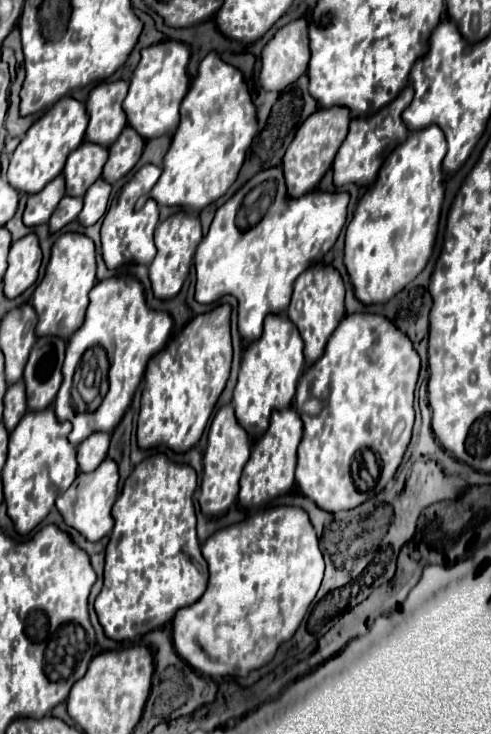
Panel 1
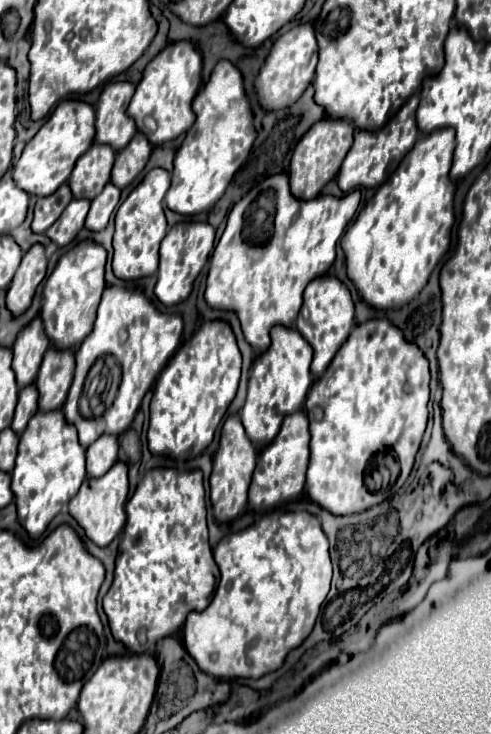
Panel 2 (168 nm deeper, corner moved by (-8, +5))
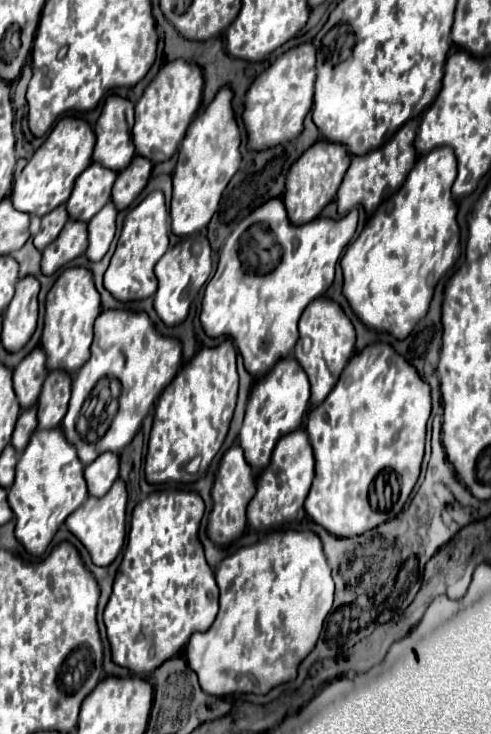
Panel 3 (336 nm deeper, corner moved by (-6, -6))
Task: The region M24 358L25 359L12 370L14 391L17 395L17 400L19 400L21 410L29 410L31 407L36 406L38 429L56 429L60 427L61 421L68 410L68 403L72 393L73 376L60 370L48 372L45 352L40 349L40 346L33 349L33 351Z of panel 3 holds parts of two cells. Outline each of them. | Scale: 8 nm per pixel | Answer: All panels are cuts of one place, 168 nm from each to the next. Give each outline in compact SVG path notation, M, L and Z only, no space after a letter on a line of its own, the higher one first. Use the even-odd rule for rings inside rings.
M40 346L24 358L12 370L12 381L21 410L29 410L38 403L48 369L45 352L40 349Z
M65 371L48 372L38 403L36 403L38 429L53 430L60 427L68 410L72 380L73 376Z

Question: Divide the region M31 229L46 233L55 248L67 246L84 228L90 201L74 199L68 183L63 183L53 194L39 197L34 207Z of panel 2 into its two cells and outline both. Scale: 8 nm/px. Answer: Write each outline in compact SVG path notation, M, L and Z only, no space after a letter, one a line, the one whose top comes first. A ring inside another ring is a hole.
M63 183L53 194L39 197L34 207L31 229L35 233L46 233L46 230L59 219L65 207L73 200L73 193L68 183Z
M86 198L69 202L59 219L46 230L46 235L54 243L55 248L67 246L75 239L78 232L84 228L89 209L90 201Z

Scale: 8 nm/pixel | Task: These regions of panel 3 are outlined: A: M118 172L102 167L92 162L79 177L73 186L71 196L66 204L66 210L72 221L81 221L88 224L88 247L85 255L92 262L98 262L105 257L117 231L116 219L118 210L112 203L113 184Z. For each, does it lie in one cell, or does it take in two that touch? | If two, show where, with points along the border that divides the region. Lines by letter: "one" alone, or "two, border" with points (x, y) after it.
A: two, border (111, 202), (107, 202), (88, 221), (88, 224)

